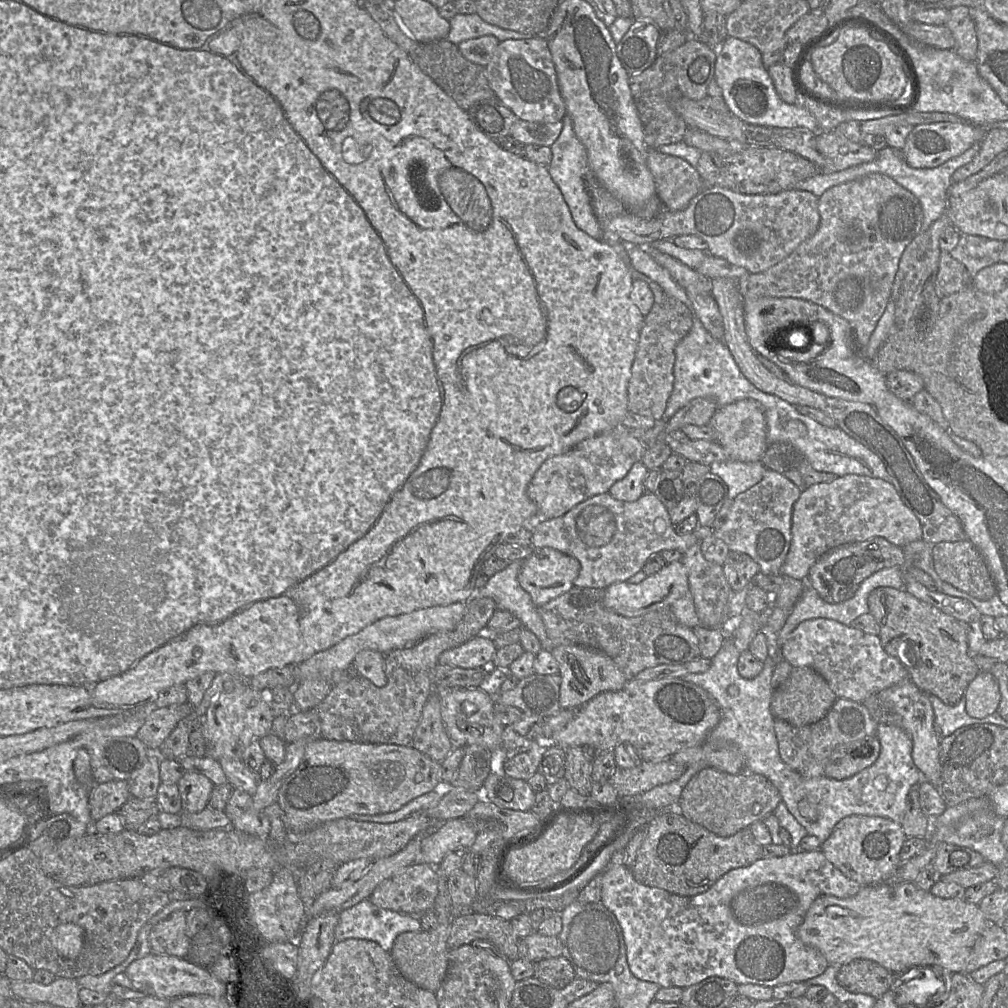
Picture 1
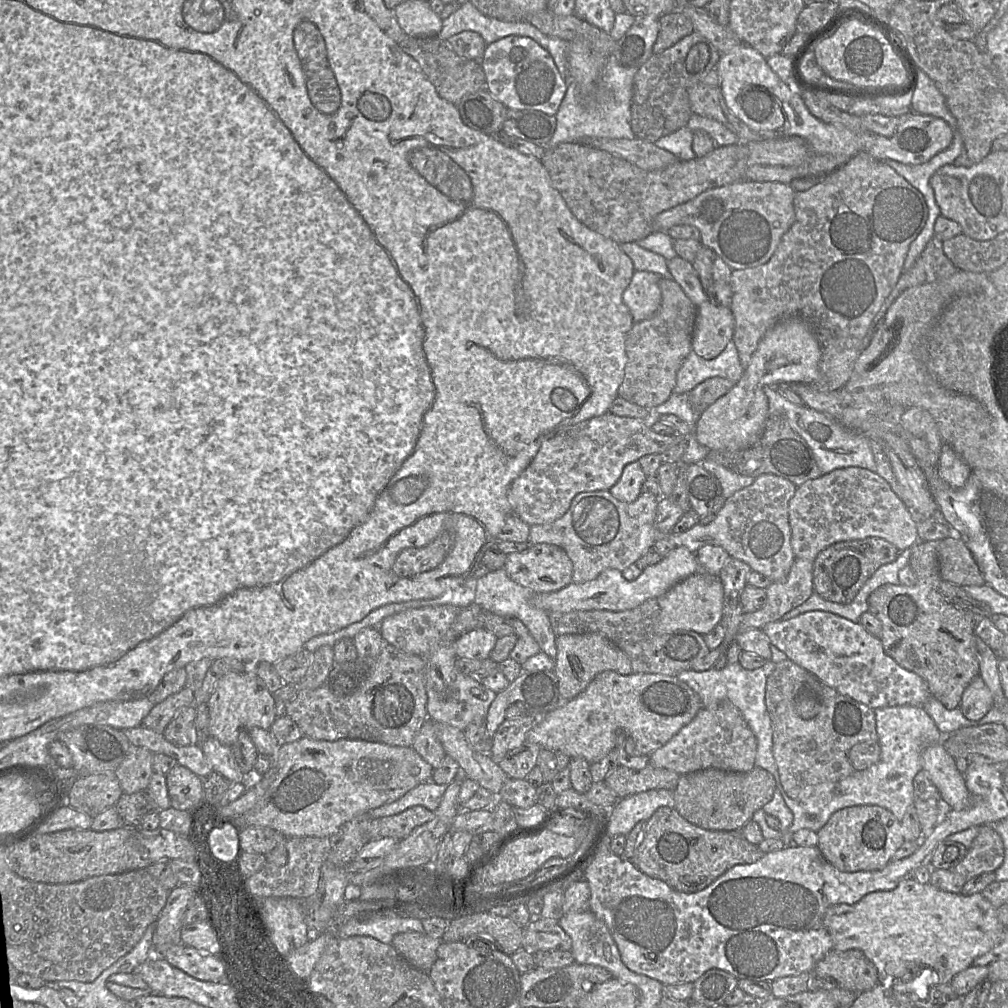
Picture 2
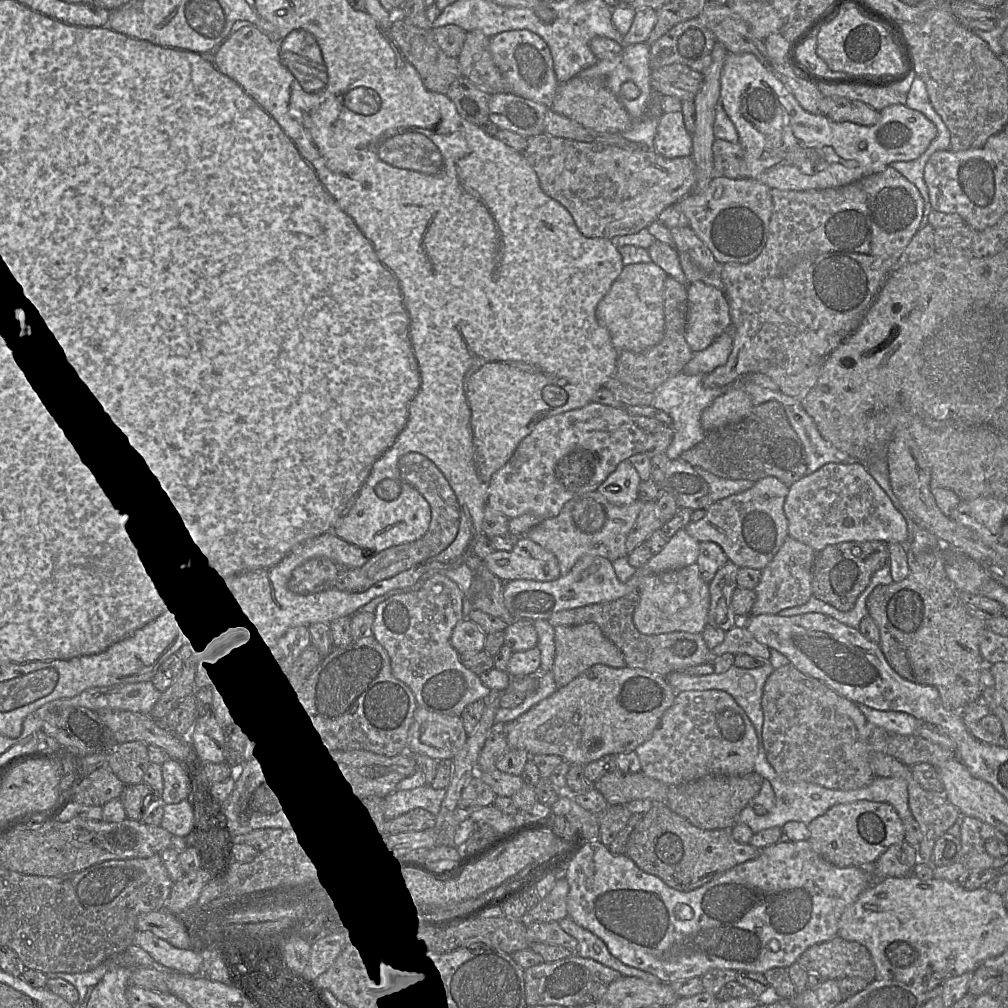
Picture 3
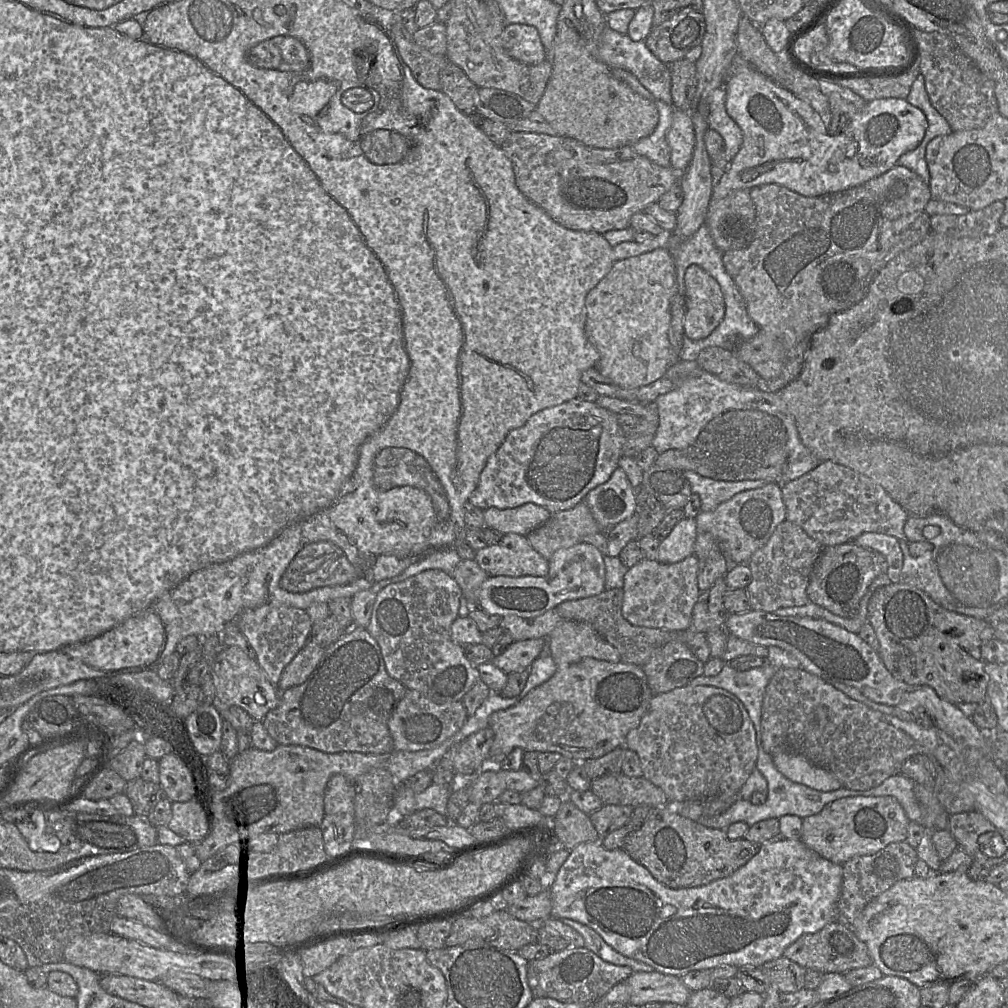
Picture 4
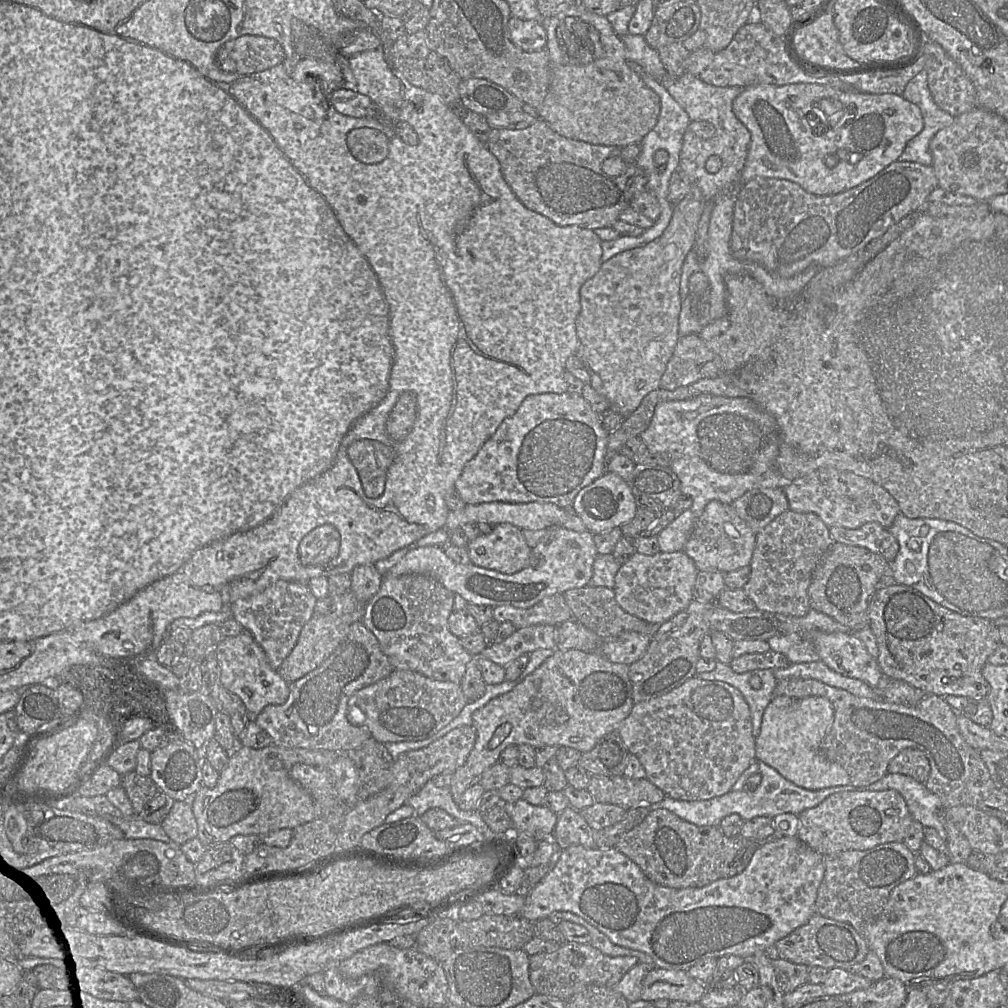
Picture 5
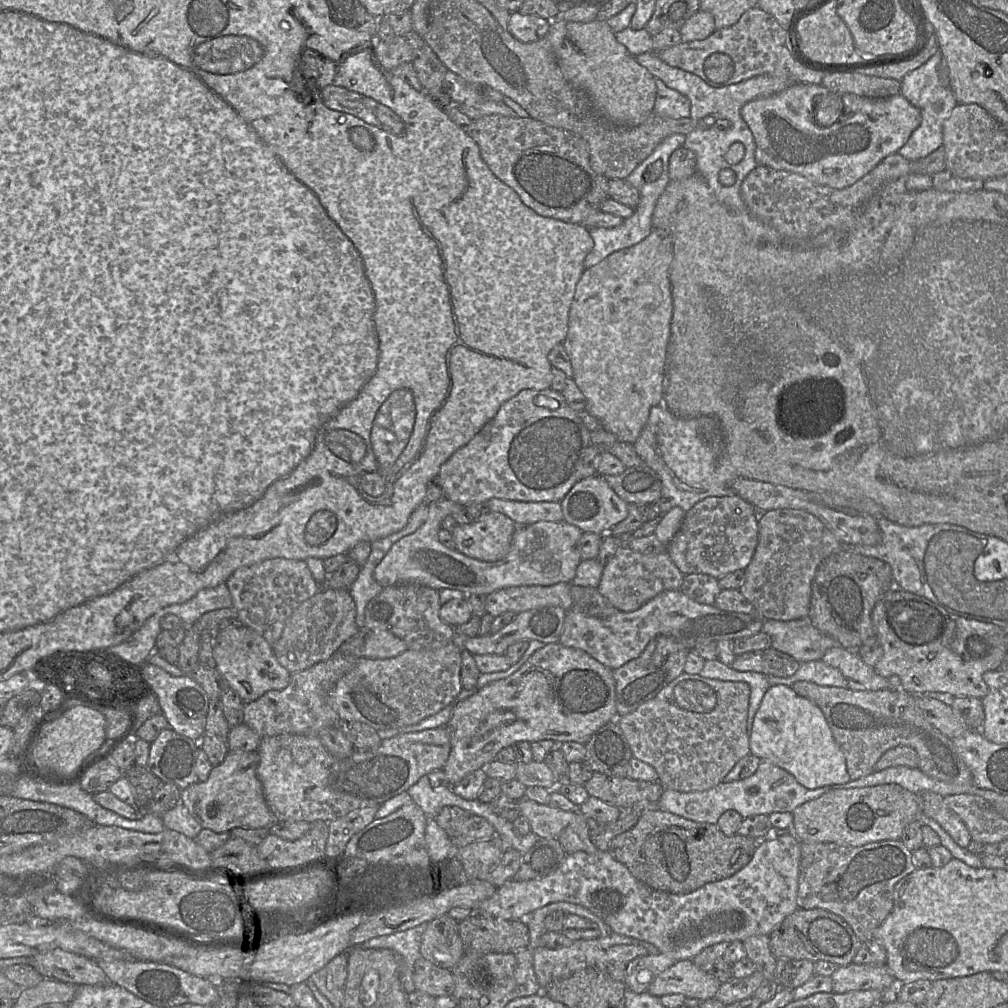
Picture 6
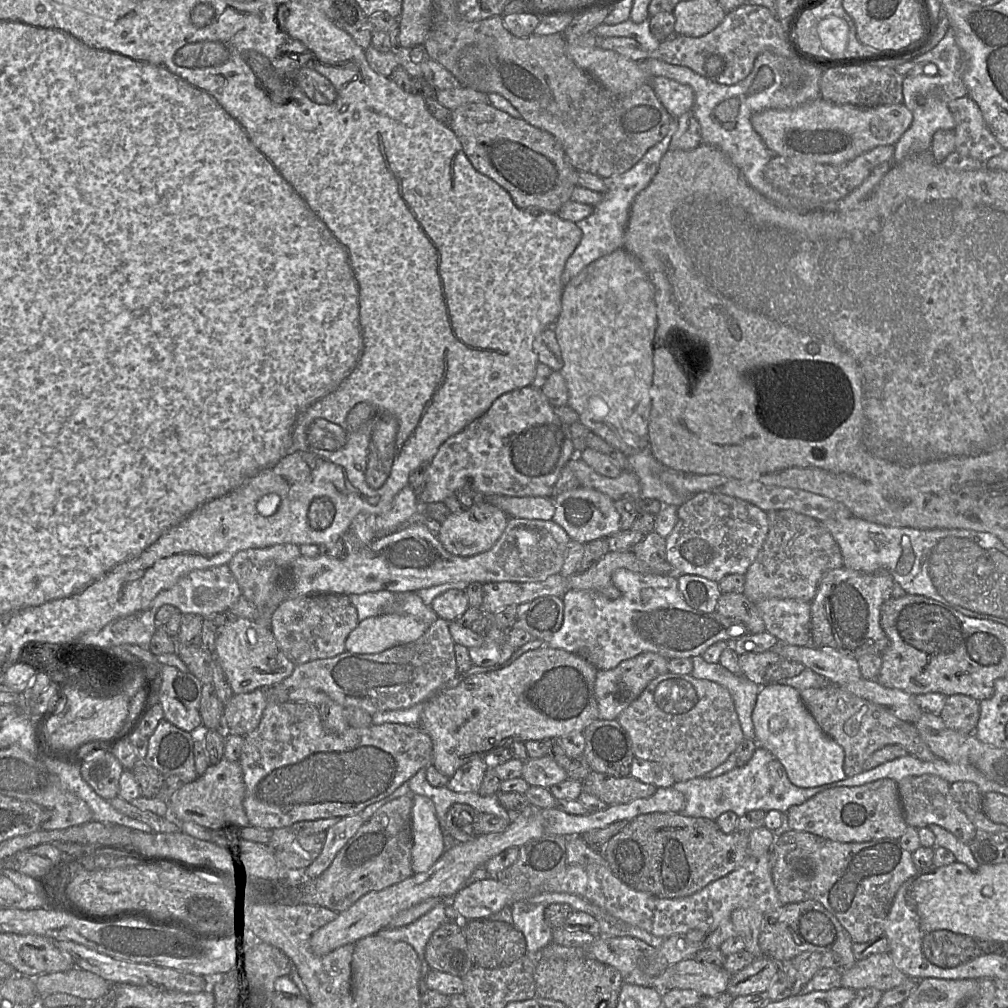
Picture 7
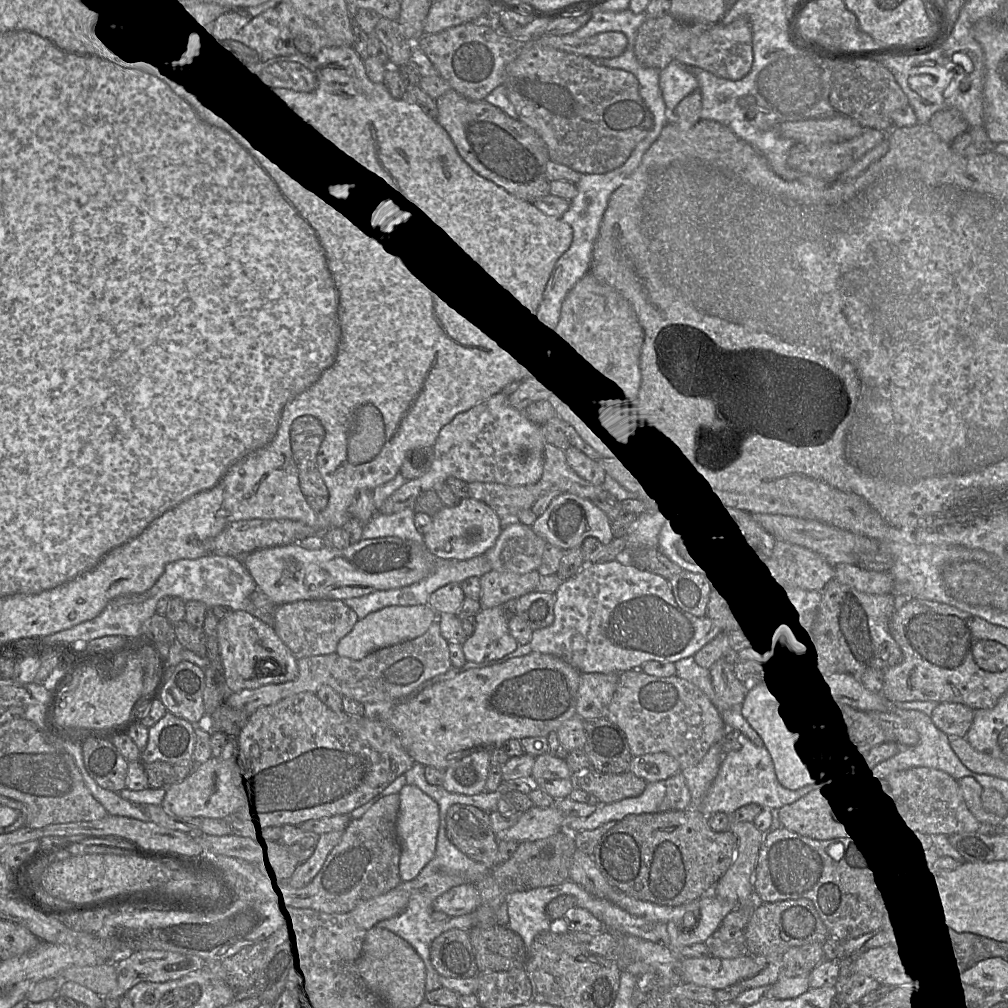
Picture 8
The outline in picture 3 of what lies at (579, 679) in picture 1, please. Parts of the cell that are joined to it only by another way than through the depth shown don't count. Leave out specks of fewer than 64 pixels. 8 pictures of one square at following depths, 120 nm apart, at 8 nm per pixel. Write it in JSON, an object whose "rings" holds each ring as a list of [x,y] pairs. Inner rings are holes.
{"rings":[[[584,623],[575,626],[557,626],[555,630],[555,660],[552,674],[558,688],[569,684],[588,668],[604,664],[613,668],[626,666],[620,649],[611,642],[596,623]]]}

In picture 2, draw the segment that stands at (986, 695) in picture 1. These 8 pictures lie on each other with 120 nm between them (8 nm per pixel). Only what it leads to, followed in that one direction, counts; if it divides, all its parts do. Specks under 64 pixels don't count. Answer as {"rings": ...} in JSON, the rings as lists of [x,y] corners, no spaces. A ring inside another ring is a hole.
{"rings":[[[978,675],[964,690],[958,707],[967,719],[976,721],[983,718],[994,705],[992,692]]]}

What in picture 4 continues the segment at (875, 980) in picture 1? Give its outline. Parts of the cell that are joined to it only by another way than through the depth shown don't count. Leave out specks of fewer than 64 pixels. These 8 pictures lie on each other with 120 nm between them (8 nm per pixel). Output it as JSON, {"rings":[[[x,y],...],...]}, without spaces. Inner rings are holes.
{"rings":[[[836,921],[824,926],[818,932],[800,936],[784,950],[783,957],[806,970],[816,970],[823,974],[845,974],[850,970],[864,968],[873,963],[868,947],[856,936],[853,929]]]}

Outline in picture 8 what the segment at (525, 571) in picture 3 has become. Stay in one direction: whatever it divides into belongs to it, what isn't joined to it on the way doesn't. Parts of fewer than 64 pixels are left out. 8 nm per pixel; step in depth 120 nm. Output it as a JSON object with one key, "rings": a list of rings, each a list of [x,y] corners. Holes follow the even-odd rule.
{"rings":[[[465,498],[457,506],[444,506],[437,512],[423,539],[425,547],[439,559],[467,560],[483,555],[493,547],[502,529],[499,517],[488,505]]]}

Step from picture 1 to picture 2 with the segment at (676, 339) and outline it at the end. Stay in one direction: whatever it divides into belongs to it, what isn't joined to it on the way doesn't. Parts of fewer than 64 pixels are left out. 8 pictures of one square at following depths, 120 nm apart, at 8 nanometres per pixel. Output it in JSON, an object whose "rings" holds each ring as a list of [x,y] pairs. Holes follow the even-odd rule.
{"rings":[[[661,278],[661,304],[649,319],[634,322],[625,341],[626,365],[618,396],[642,406],[654,408],[673,393],[677,372],[692,350],[697,307],[685,295],[674,279]]]}

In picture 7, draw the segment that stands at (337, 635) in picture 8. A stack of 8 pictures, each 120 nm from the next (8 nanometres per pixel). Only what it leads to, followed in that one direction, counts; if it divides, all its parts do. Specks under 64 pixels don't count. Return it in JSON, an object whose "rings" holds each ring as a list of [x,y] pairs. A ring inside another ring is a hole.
{"rings":[[[323,593],[285,599],[273,613],[270,628],[286,657],[300,665],[346,651],[346,639],[357,625],[357,610],[347,595]]]}

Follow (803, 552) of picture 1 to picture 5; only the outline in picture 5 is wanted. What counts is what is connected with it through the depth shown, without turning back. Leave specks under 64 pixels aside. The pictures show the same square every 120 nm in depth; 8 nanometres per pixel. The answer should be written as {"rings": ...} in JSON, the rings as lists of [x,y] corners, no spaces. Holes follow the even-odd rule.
{"rings":[[[822,467],[787,482],[783,492],[789,509],[797,513],[815,513],[830,527],[856,529],[869,522],[877,522],[886,529],[901,513],[896,500],[883,487],[850,471]]]}

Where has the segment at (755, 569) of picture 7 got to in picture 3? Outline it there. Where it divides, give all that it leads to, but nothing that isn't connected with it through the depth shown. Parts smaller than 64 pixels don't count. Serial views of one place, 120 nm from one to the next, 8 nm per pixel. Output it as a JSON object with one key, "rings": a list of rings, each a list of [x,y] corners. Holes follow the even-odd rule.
{"rings":[[[788,536],[770,563],[761,570],[759,584],[753,589],[756,601],[750,615],[778,614],[781,610],[801,606],[812,596],[811,572],[816,551]]]}

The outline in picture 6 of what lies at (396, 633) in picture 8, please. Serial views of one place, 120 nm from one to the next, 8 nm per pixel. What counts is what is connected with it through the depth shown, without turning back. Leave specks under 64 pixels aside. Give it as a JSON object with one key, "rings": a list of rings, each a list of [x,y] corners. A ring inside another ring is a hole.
{"rings":[[[365,631],[365,641],[362,650],[362,655],[365,658],[393,658],[407,649],[407,644],[402,639],[388,631]]]}

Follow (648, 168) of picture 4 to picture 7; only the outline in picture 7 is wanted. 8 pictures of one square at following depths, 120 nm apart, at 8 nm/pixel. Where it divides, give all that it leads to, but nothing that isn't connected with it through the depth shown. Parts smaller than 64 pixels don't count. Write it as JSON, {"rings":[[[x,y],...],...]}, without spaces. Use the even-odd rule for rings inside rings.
{"rings":[[[469,103],[451,111],[449,127],[459,139],[473,167],[504,188],[518,208],[556,214],[564,203],[571,200],[571,194],[578,186],[577,169],[550,133],[530,125],[522,118],[513,118],[491,104],[483,103]]]}

